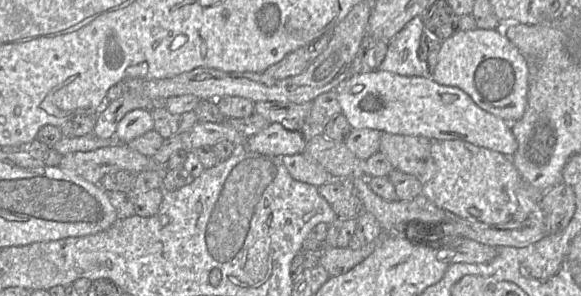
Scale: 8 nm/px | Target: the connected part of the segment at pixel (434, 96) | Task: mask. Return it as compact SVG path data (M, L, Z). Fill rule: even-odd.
M375 70L359 75L350 75L335 88L341 106L341 113L353 129L373 129L385 133L423 136L430 140L464 140L511 157L517 149L517 140L511 124L484 111L471 97L458 87L436 83L430 76L407 77L395 73Z

